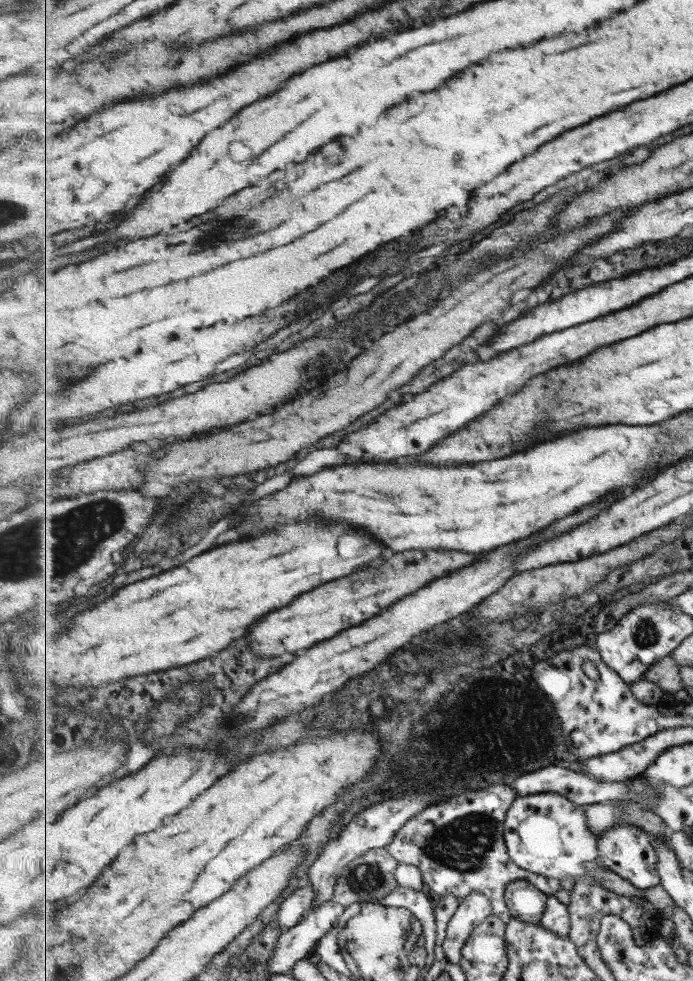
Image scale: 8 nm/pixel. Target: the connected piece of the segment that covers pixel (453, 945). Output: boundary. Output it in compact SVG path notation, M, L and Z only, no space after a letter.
M479 891L462 901L449 923L447 940L443 944L447 960L451 964L460 964L463 947L471 937L473 929L492 913L491 899Z

